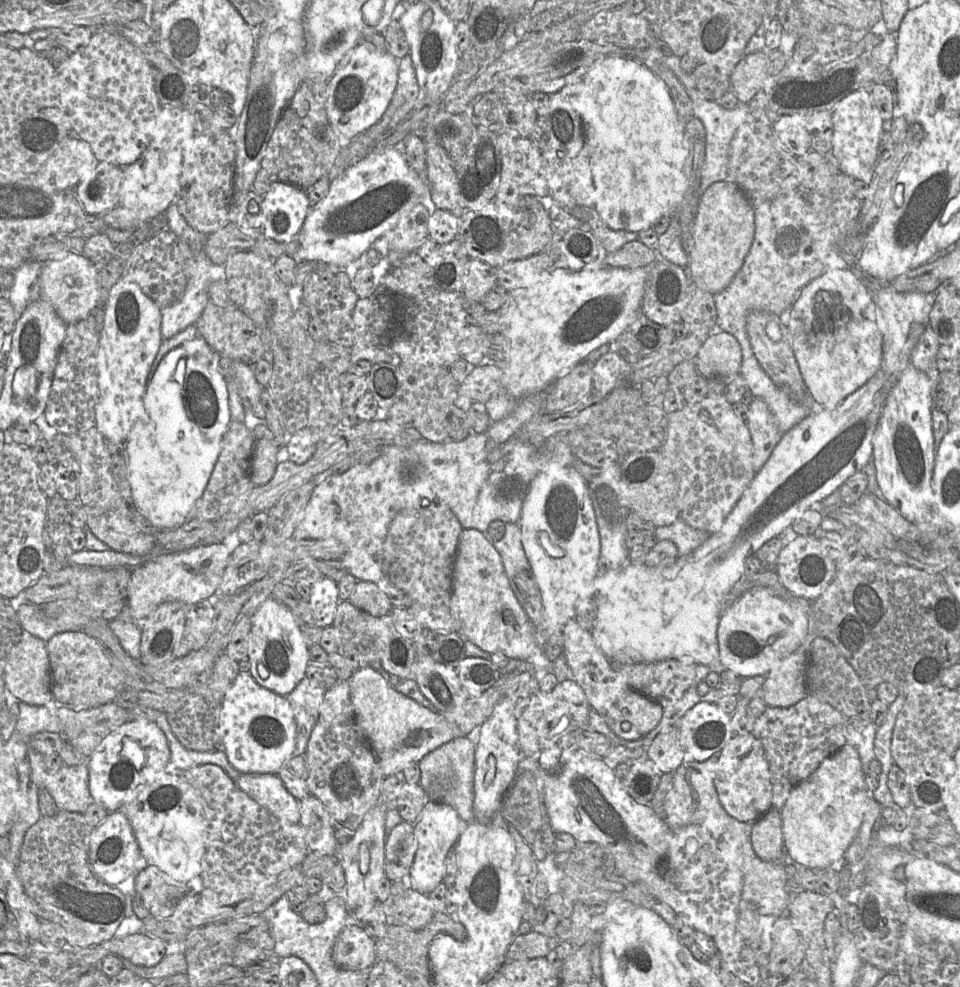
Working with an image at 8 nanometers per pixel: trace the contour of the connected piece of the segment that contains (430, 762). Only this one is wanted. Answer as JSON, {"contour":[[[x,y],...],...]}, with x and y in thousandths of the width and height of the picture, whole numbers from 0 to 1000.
{"contour":[[[476,746],[450,760],[435,772],[435,776],[438,778],[436,794],[443,800],[447,811],[470,816],[485,833],[495,830],[495,753],[490,746]]]}

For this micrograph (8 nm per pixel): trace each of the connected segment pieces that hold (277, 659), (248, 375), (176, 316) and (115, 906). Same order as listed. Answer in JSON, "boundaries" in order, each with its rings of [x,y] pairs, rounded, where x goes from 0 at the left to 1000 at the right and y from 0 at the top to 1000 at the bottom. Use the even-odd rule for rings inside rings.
{"boundaries":[[[[283,605],[277,607],[263,625],[257,666],[265,689],[292,705],[299,705],[318,685],[321,655],[304,619]]],[[[241,366],[236,389],[242,427],[253,429],[256,426],[252,404],[259,405],[264,421],[276,424],[276,415],[272,407],[274,392],[266,383],[264,371],[251,366]]],[[[216,289],[196,290],[184,306],[169,313],[169,342],[178,342],[196,330],[203,329],[217,307]]],[[[61,821],[56,827],[43,827],[26,844],[19,870],[18,884],[36,926],[42,932],[65,938],[72,961],[93,960],[117,951],[130,930],[129,905],[101,889],[95,879],[94,850],[97,841],[86,824]]]]}

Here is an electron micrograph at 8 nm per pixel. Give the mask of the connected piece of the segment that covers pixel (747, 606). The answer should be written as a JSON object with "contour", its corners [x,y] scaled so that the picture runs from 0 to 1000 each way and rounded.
{"contour":[[[788,595],[753,619],[747,635],[750,671],[771,687],[796,684],[813,669],[838,655],[845,643],[845,614],[841,607],[819,608],[800,596]]]}

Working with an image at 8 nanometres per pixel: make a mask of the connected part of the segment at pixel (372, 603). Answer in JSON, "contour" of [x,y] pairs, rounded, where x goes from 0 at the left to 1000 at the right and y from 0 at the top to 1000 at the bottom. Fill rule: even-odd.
{"contour":[[[372,589],[364,609],[389,624],[403,623],[408,617],[403,603],[386,589]]]}

